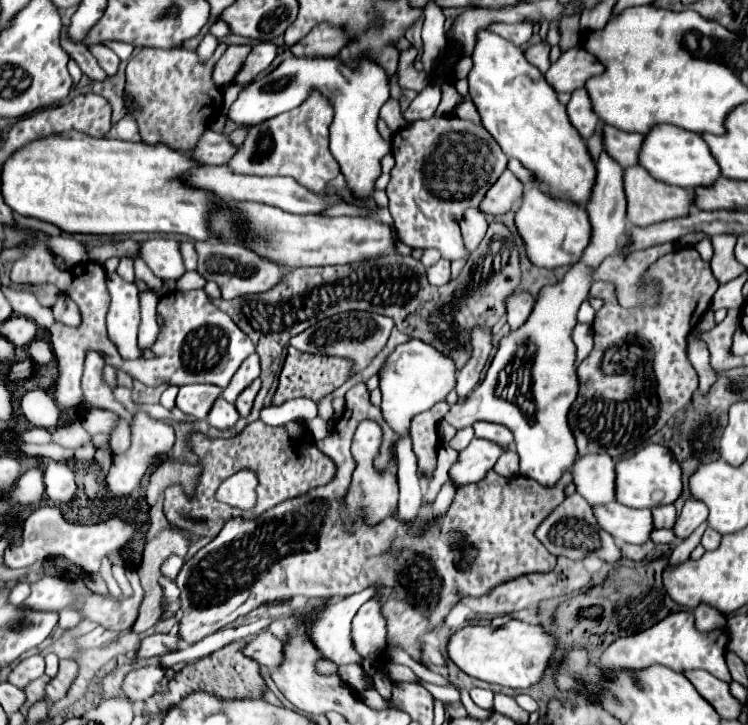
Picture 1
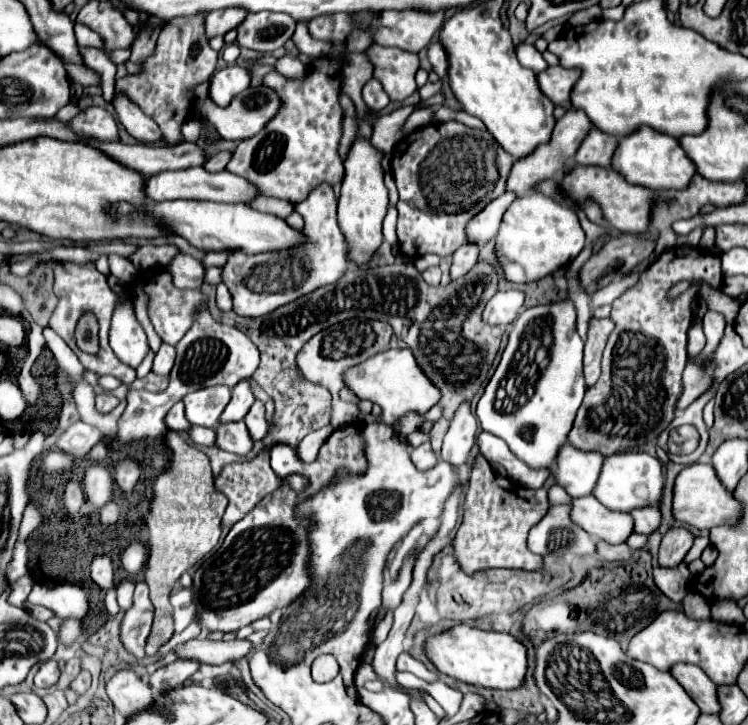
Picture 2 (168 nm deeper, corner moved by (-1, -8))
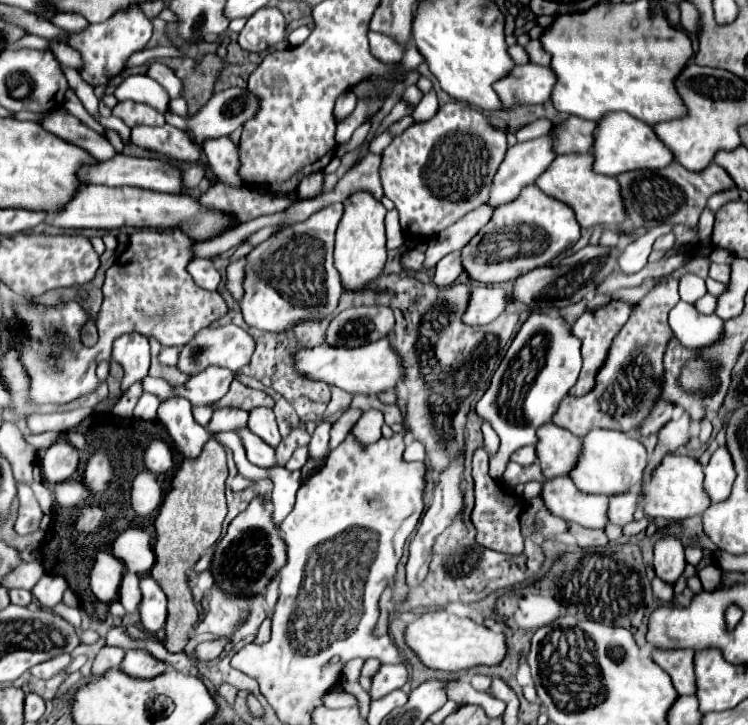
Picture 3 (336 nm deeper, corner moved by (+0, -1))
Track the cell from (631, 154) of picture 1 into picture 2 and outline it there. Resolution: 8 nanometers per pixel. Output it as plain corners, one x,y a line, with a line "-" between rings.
591,128
575,154
575,162
583,166
611,166
611,156
615,148
617,148
615,136

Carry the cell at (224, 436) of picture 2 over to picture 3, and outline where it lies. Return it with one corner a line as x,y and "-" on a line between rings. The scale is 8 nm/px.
248,427
236,429
236,433
242,439
242,445
244,445
244,451
246,451
246,457
250,463
254,463
258,467
274,467
276,465
274,449
268,443
260,441
260,437
256,437

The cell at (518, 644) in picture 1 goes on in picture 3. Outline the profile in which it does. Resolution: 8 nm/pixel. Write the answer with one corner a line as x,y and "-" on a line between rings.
430,611
412,621
406,627
406,643
412,647
420,661
430,669
440,671
466,671
478,665
498,665
508,655
508,643
504,633
496,633
484,625
478,625
470,619
462,619
458,615
446,613
446,611

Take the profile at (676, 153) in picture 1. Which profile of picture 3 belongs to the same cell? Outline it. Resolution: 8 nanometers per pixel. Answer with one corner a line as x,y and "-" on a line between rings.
610,113
598,123
594,159
594,169
604,175
620,175
636,169
664,169
674,163
672,151
656,137
652,127
630,113

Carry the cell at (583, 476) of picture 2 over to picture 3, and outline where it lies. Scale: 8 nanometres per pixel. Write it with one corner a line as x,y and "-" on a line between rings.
554,423
540,427
538,437
540,441
536,445
536,451
542,475
546,479
568,477
582,457
582,439
562,427
556,427

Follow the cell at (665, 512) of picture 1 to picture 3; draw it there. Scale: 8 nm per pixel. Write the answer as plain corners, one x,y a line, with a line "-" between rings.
636,491
612,495
610,497
610,507
608,507
610,523
624,527
626,523
634,521
634,511
638,509
638,503
640,503
640,495

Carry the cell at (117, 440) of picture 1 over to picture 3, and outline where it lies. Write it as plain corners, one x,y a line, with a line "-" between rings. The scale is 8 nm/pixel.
126,333
114,341
112,357
124,367
124,379
121,391
126,391
134,381
146,377
150,367
150,345
148,339
140,333

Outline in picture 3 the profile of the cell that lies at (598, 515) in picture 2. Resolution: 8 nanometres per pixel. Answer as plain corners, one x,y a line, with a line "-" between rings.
556,477
546,481
542,497
548,509
566,521
592,529
604,529
608,523
608,497
582,493
570,477

